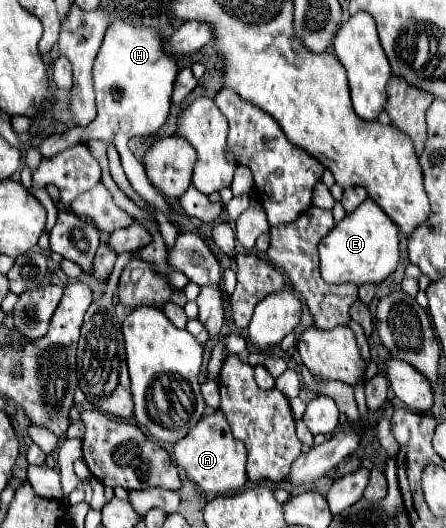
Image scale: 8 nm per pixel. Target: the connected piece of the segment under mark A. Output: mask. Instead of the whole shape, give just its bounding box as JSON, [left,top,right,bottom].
[174,410,246,494]

